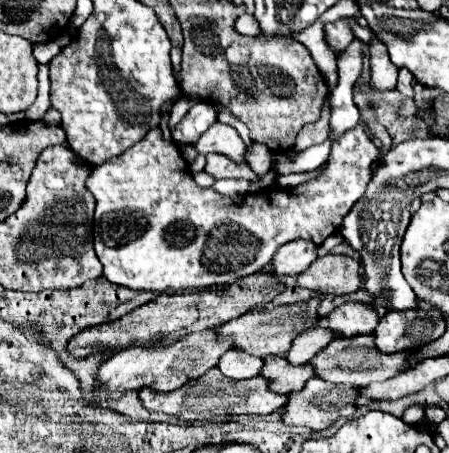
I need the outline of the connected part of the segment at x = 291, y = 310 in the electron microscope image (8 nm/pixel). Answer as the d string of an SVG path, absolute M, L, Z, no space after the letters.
M311 298L305 304L285 304L285 306L275 306L273 310L253 310L249 314L243 314L241 318L229 320L223 326L219 326L219 334L223 338L233 338L235 348L245 350L253 356L259 358L267 358L267 356L285 356L287 350L291 348L293 338L307 330L307 328L315 328L321 320L321 316L317 314L319 310L319 300Z

